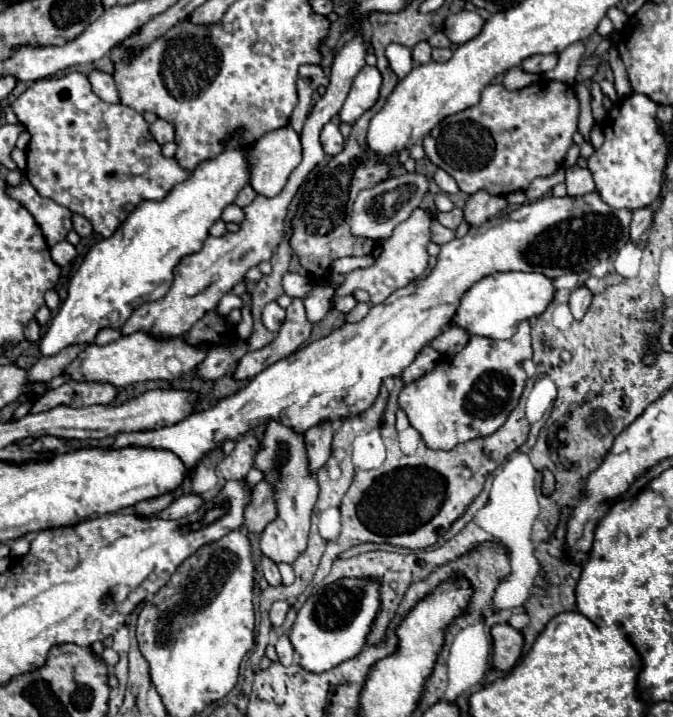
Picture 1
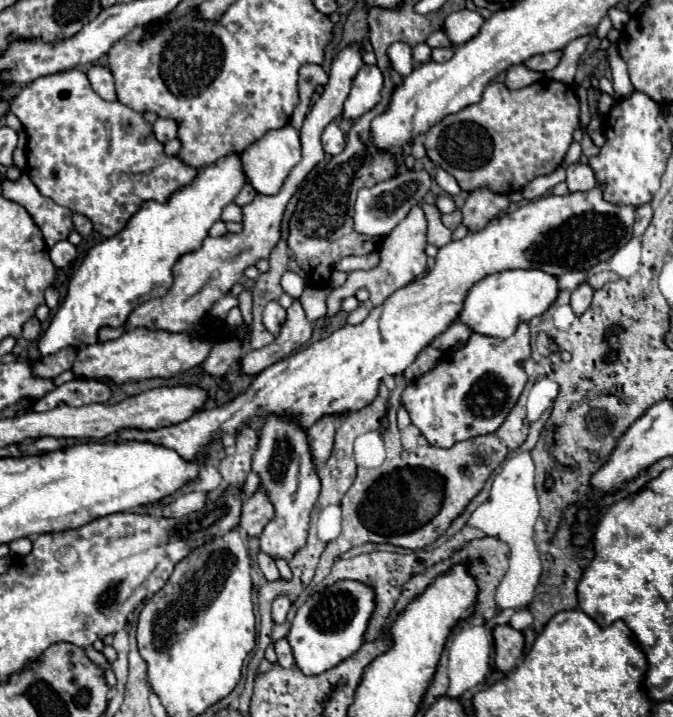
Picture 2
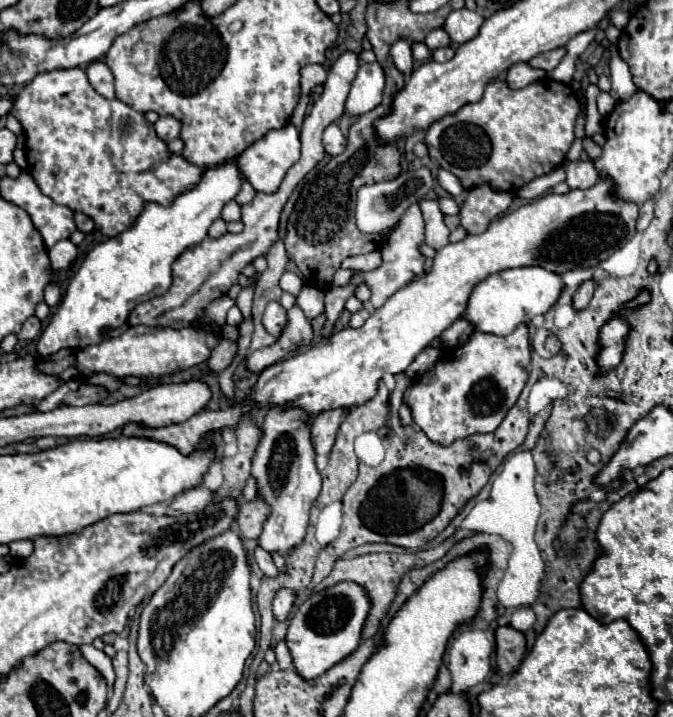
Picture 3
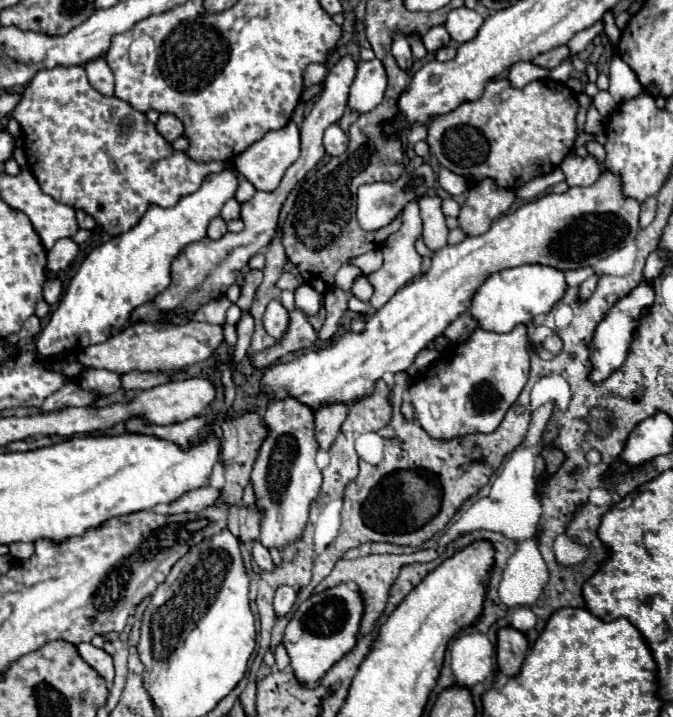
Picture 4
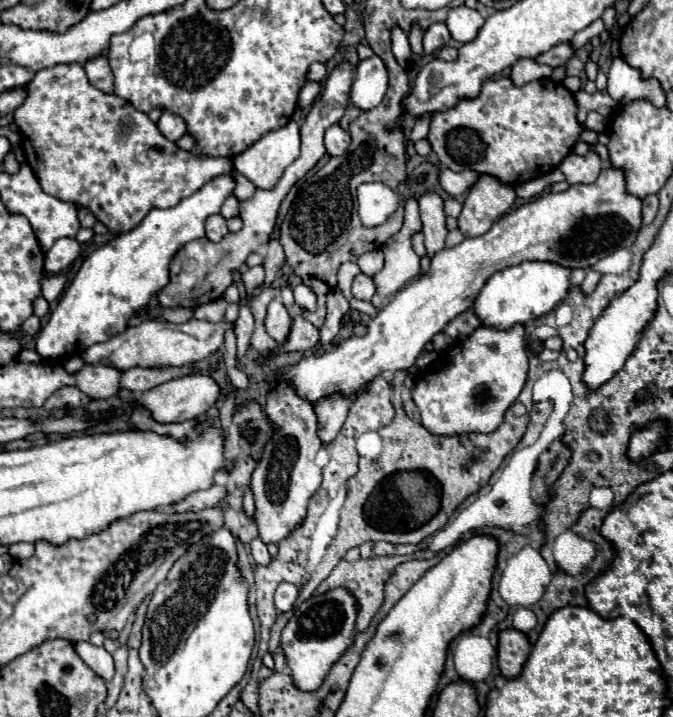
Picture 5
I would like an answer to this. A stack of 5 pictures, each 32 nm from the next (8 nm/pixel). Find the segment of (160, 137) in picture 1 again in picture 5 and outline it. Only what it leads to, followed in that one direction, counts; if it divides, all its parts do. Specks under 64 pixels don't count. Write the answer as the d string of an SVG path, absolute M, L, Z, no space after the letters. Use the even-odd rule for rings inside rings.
M162 112L160 120L158 120L158 130L160 130L170 142L176 142L180 136L186 134L186 124L184 124L184 120L180 120L180 116L176 116L174 112Z

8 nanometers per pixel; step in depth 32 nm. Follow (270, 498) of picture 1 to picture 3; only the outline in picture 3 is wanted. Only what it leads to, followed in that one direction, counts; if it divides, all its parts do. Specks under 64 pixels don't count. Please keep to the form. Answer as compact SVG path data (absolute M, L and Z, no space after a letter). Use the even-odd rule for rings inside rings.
M256 494L254 500L240 502L240 512L238 512L238 526L244 538L258 538L262 532L262 526L266 518L270 516L270 506L266 500Z

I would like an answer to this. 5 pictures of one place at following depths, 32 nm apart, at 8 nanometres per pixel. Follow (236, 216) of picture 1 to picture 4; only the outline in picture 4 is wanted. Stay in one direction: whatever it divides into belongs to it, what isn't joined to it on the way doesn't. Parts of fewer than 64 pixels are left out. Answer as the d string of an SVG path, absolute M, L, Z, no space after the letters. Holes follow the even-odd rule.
M234 198L228 200L228 202L224 204L220 216L222 216L226 222L228 222L228 220L236 220L236 218L240 218L240 204L238 204Z

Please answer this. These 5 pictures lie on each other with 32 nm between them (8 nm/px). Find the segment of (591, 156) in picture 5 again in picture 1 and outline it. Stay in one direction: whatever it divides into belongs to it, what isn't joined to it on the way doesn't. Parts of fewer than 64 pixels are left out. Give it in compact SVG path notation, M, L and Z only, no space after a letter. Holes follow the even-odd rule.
M578 166L566 168L566 188L570 198L594 192L594 180L588 168L578 168Z

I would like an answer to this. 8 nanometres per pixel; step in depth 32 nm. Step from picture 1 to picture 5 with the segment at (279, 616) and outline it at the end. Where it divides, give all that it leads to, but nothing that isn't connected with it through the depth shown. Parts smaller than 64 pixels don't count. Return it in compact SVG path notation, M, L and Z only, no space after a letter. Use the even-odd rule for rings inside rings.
M288 582L280 584L278 590L276 590L276 594L274 594L276 610L278 610L280 614L292 610L292 608L294 608L294 602L296 602L296 598L298 598L298 592L300 592L300 590L298 590L294 584L288 584Z

